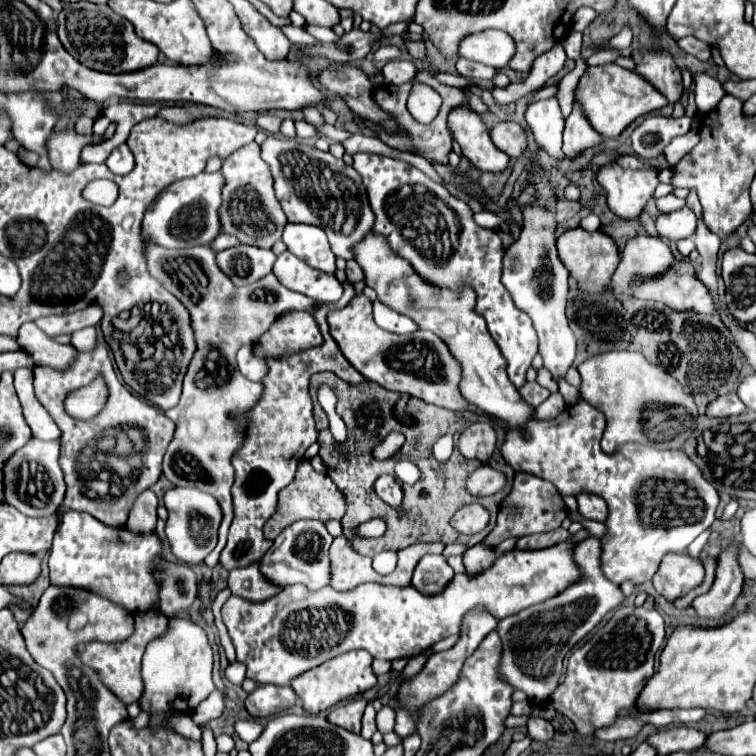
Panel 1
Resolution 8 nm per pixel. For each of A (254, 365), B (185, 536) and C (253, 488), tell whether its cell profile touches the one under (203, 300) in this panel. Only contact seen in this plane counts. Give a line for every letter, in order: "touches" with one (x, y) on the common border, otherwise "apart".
A: touches (236, 358)
B: touches (201, 490)
C: touches (240, 430)

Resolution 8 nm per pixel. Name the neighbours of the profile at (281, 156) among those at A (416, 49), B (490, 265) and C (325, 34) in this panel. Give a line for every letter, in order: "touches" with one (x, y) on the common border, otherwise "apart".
A: apart
B: touches (367, 196)
C: apart

